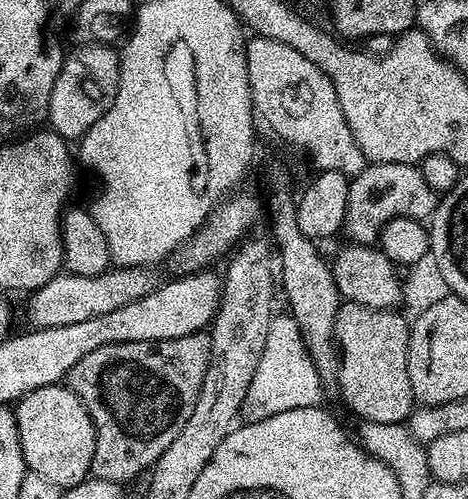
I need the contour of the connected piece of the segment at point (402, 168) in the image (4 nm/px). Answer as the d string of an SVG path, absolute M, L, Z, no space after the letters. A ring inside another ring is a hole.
M375 163L365 164L364 170L357 177L351 178L348 183L348 198L346 199L346 219L343 232L348 233L347 240L358 245L376 245L380 240L380 229L389 219L409 217L415 221L427 222L436 209L438 195L422 179L419 168L406 163Z

